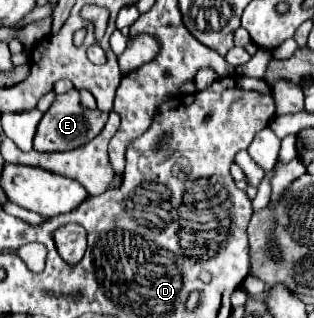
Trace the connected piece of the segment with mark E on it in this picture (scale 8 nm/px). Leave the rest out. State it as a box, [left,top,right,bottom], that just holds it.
[33,89,107,153]

